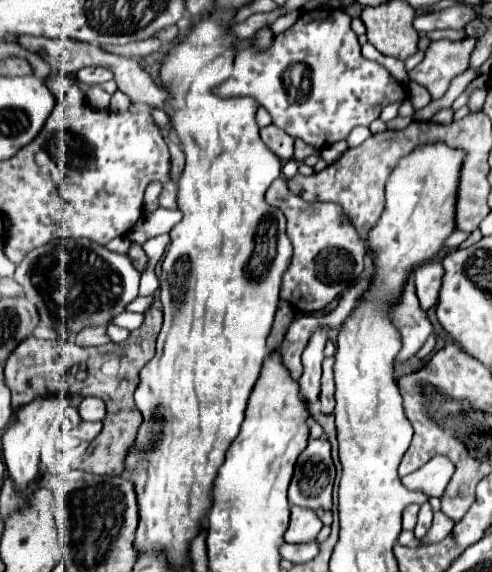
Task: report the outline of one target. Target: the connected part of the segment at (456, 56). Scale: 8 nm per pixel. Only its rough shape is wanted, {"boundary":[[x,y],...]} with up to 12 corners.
{"boundary":[[475,39],[433,41],[409,71],[433,99],[469,67]]}

